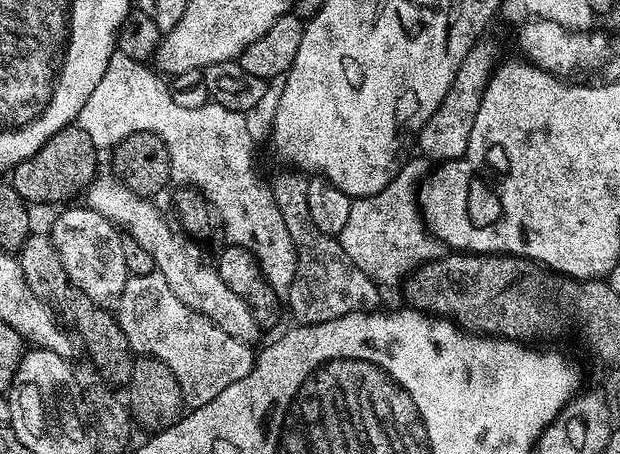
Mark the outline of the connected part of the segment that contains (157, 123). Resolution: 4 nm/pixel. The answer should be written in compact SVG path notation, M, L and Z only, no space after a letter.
M117 48L109 58L105 75L82 106L77 125L80 130L88 133L90 140L99 150L114 148L125 136L135 131L153 132L161 136L166 151L169 152L172 181L179 186L192 187L205 195L217 208L222 218L224 239L230 245L253 252L268 282L271 278L279 278L279 282L287 282L287 278L295 275L296 250L287 254L287 242L292 240L292 237L285 227L280 209L277 208L270 189L265 184L263 186L255 174L253 138L246 118L248 117L242 111L225 108L224 105L212 102L202 105L201 108L179 107L174 102L170 85L152 67L133 60L131 56L126 56L125 52Z

